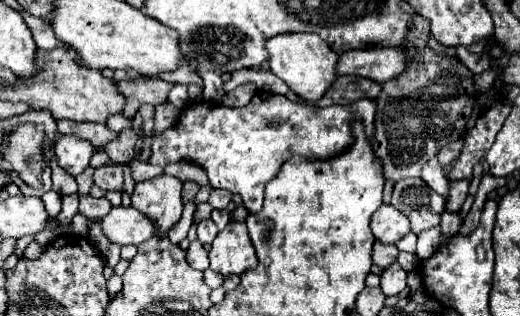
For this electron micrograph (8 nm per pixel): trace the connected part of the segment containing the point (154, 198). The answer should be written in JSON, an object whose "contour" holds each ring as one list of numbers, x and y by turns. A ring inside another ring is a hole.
{"contour":[[167,174,135,184,131,206,143,212,155,224,155,236,159,238,165,236,181,218,181,188,183,182]]}

